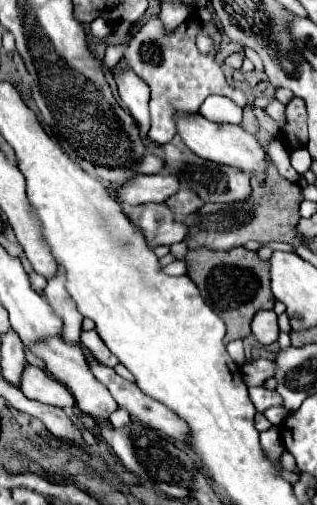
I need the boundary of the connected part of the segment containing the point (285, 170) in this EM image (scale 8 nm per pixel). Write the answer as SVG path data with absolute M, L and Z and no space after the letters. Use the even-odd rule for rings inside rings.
M277 136L271 138L269 148L267 148L267 154L269 154L269 158L275 162L275 166L277 166L277 170L279 170L281 176L285 176L285 178L291 180L291 182L299 182L299 174L297 174L297 172L293 170L293 166L289 164L289 152L287 152L287 148L277 140Z

